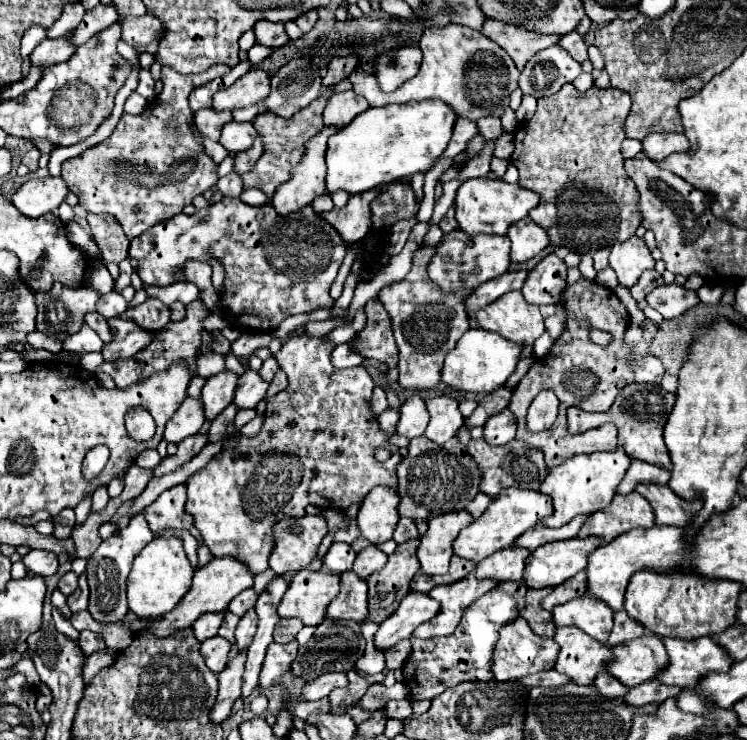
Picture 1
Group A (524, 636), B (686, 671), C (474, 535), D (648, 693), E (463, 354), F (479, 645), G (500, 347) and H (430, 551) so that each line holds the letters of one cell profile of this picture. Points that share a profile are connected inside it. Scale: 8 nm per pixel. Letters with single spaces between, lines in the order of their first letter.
A
B
C
D
E G
F
H

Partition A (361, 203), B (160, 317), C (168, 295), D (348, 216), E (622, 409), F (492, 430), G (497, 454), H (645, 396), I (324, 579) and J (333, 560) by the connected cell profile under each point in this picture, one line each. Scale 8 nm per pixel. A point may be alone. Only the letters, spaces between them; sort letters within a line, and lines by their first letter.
A D
B
C
E H
F
G
I
J

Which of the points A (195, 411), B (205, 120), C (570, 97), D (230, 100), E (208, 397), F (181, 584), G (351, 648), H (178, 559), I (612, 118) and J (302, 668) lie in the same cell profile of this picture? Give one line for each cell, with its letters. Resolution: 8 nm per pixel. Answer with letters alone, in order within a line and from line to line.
A
B
C I
D
E
F H
G J

